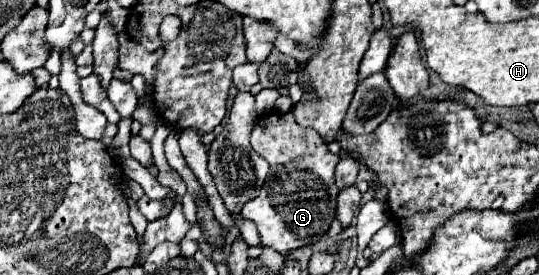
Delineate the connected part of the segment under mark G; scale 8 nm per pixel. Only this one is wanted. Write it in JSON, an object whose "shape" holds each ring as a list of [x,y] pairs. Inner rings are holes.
{"shape":[[[265,113],[261,115],[261,121],[255,125],[251,133],[251,147],[267,159],[271,165],[271,177],[265,181],[265,185],[259,191],[259,197],[247,201],[241,209],[241,217],[251,219],[261,235],[261,245],[273,247],[279,253],[293,251],[297,247],[313,245],[317,243],[329,229],[331,221],[335,219],[337,209],[337,185],[335,185],[335,165],[339,163],[339,155],[331,153],[321,139],[321,135],[309,127],[297,125],[293,113]]]}

